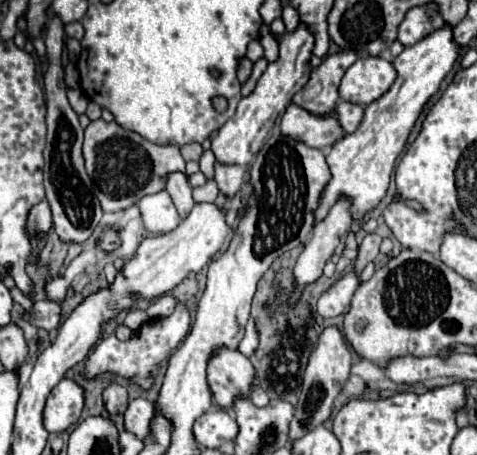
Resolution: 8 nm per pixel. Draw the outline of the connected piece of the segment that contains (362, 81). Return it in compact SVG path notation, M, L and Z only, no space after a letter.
M361 57L345 71L339 85L339 97L349 103L369 105L379 99L395 81L393 65L381 57Z

